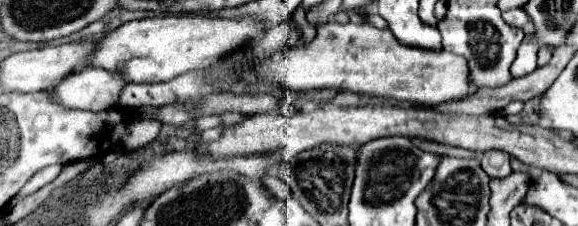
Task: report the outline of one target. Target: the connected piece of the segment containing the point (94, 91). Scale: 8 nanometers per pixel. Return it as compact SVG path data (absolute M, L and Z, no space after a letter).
M85 67L65 77L61 85L53 89L53 99L69 109L103 111L119 101L125 85L127 81L121 81L117 73Z

